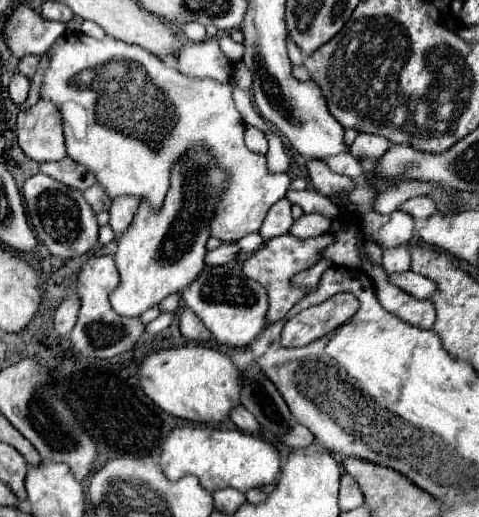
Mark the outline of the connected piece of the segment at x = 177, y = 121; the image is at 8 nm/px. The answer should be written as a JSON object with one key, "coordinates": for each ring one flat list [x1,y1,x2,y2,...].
{"coordinates":[[70,31,62,35,48,53,24,55,18,61,16,73,32,81,42,61,48,61,48,65,42,73,40,97,44,101,50,101,62,115,68,157,92,171,96,183,108,193,110,199,116,199,120,195,134,195,140,201,148,201,152,211,158,211,170,189,170,169,190,149,198,147,204,149,214,159,214,163,228,175,228,185,220,193,220,201,210,219,210,237,216,237,222,243,232,243,246,237,248,233,256,233,270,205,286,195,290,175,270,173,270,169,266,167,266,157,252,153,244,145,244,123,234,105,230,83,222,85,210,79,192,81,188,77,182,77,176,67,164,63,160,57,148,53,138,45,128,45,114,37,104,37,104,41,96,41,80,31]]}

